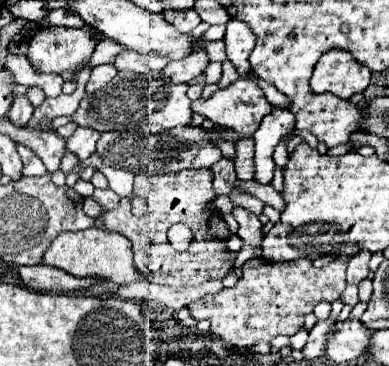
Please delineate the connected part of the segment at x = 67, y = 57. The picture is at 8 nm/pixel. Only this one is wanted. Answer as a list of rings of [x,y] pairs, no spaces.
[[[90,26],[84,28],[40,28],[30,40],[28,60],[36,68],[36,72],[54,72],[62,74],[64,70],[74,72],[78,66],[88,62],[96,46],[96,32]]]

